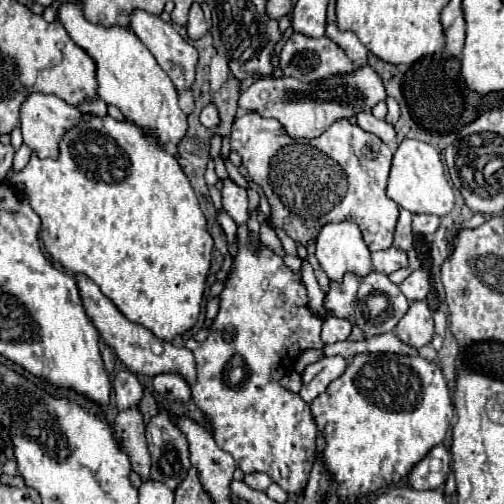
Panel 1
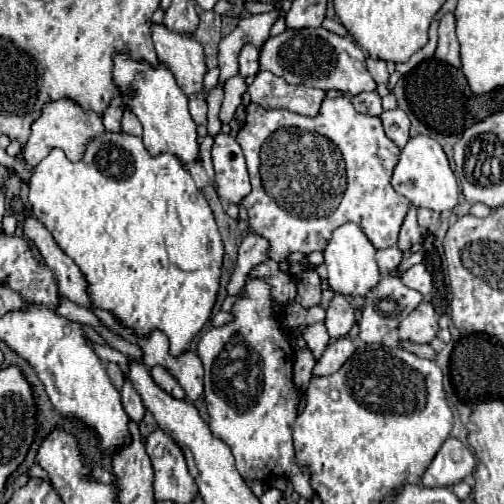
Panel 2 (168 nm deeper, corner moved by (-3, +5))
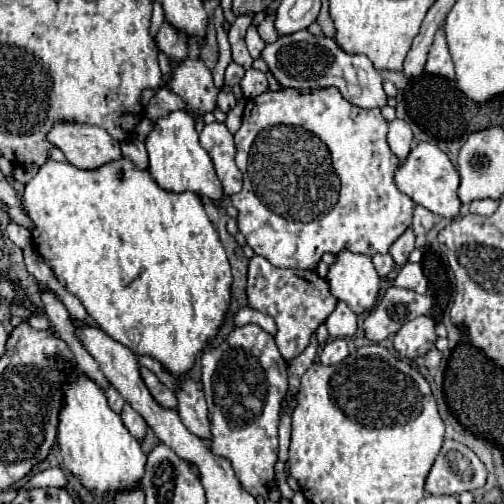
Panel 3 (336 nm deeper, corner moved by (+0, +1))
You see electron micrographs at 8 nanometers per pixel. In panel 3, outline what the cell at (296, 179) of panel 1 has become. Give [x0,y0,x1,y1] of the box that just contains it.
[230,87,414,269]

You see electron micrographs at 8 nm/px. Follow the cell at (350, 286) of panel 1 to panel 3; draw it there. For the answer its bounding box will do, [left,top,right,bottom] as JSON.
[364,287,432,343]

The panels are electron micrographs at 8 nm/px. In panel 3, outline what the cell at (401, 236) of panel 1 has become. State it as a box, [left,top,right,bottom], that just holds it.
[390,229,414,265]

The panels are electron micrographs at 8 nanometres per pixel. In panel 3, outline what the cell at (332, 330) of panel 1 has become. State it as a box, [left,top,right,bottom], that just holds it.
[326,301,356,339]

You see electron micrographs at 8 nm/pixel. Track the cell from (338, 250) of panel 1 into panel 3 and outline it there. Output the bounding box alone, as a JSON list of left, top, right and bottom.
[326,251,380,315]

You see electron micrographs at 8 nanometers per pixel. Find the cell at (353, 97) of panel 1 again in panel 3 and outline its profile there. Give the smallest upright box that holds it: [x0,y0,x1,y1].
[240,69,268,97]

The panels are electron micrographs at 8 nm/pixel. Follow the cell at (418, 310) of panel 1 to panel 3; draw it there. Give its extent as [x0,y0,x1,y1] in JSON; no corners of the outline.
[394,317,438,361]

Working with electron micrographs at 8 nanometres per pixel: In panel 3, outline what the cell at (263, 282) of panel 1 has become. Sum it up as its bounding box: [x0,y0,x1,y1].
[202,325,288,497]

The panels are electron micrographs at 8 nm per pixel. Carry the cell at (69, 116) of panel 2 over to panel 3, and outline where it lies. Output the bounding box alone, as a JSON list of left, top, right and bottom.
[48,123,122,169]

